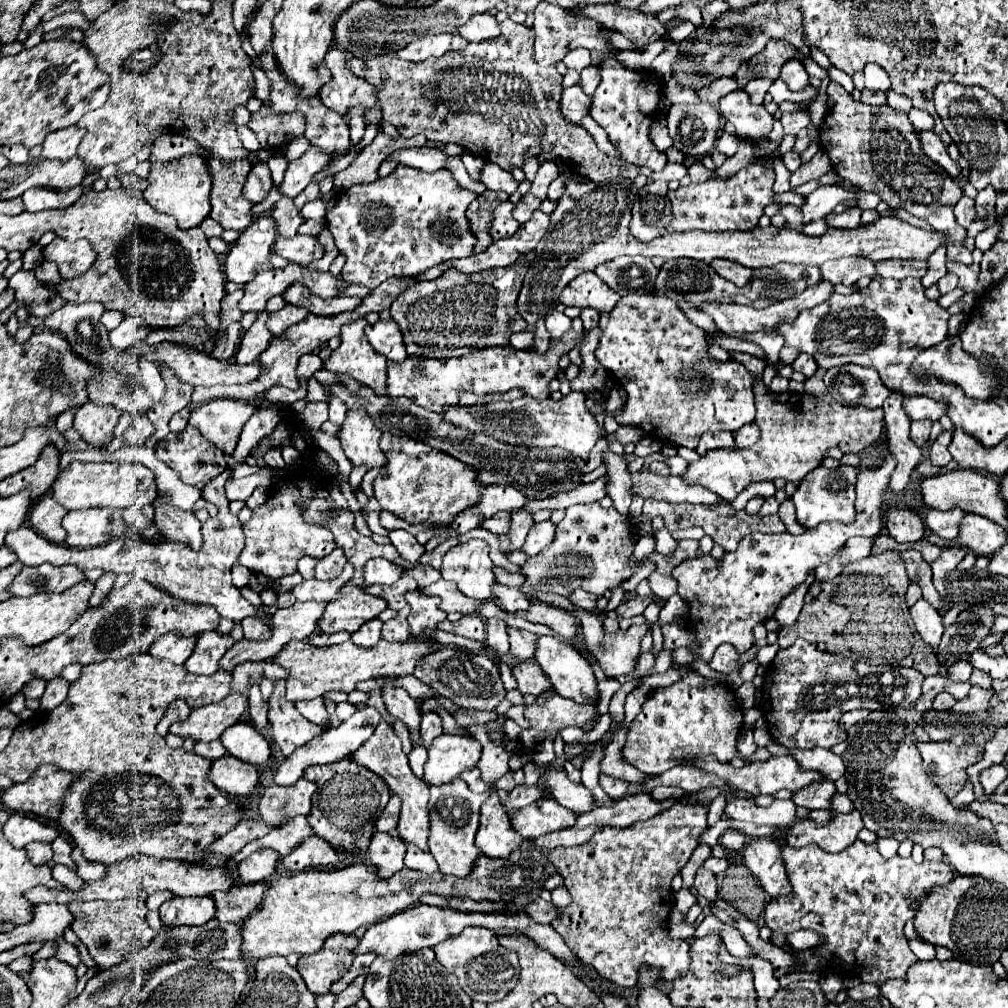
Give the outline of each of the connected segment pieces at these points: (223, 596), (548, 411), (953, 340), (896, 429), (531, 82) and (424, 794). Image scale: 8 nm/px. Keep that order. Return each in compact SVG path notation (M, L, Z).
M229 503L225 509L219 509L215 517L209 517L203 527L203 545L199 551L189 549L183 541L145 541L143 537L121 537L115 539L107 545L93 547L93 549L71 549L63 545L55 545L35 533L29 527L21 527L11 531L5 537L5 545L11 547L19 561L23 565L41 565L41 563L51 563L51 565L77 565L81 571L87 569L103 569L103 571L113 571L113 573L129 573L135 579L145 579L151 585L159 587L161 591L169 593L171 597L177 597L179 601L189 601L195 605L211 605L217 609L217 613L225 619L231 621L243 621L245 617L259 617L259 611L245 601L245 597L239 593L239 589L233 587L231 583L231 567L237 563L237 557L241 555L241 549L245 547L245 535L243 527L229 511Z
M571 391L561 401L545 399L537 401L533 397L521 397L511 403L499 401L485 407L459 407L461 413L447 411L443 415L445 421L463 425L471 429L473 433L485 433L491 437L497 437L501 441L507 441L511 445L525 445L525 447L563 447L573 457L579 457L583 461L589 461L589 451L597 443L599 437L605 437L607 443L615 443L615 433L605 433L603 427L595 421L595 415L585 407L587 395L581 391Z
M947 337L943 343L933 345L933 347L925 349L925 353L917 355L917 361L913 361L913 373L917 373L917 377L921 377L921 381L925 381L925 377L937 377L939 381L949 381L953 385L959 385L967 397L989 399L991 391L997 387L999 381L993 379L989 373L981 373L979 363L981 363L979 359L975 359L973 355L969 355L961 349L959 337Z
M891 393L891 397L885 401L885 427L887 427L887 443L891 453L897 457L897 467L891 473L891 485L889 491L893 495L907 493L909 479L917 463L921 461L921 449L913 445L909 439L909 417L903 413L903 393Z
M511 19L505 25L517 29L505 29L499 39L469 43L463 51L451 51L423 63L403 61L395 55L347 57L349 71L377 87L383 119L395 125L401 137L421 133L429 141L457 143L505 171L511 165L521 169L529 157L539 157L543 151L555 151L573 175L587 177L593 183L619 177L635 179L639 167L601 153L583 127L563 119L559 109L563 77L559 73L547 79L539 73L525 77L525 63L533 63L533 33Z
M381 721L375 729L375 733L371 735L371 739L359 747L359 751L351 757L353 761L357 761L359 765L365 765L367 769L371 769L373 773L377 773L381 779L385 779L385 783L389 785L389 789L393 793L397 793L403 801L401 807L401 819L397 825L399 831L399 839L405 843L413 843L417 845L421 851L427 851L427 835L429 835L429 785L421 779L415 777L415 773L409 767L407 755L401 751L401 739L393 733L393 727L389 727L385 721Z

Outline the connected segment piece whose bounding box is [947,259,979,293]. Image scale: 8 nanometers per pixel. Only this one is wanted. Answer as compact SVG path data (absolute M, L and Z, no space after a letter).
M947 259L947 271L955 273L959 277L959 287L965 289L967 293L973 291L977 277L979 277L979 265L963 265L963 263L955 263Z

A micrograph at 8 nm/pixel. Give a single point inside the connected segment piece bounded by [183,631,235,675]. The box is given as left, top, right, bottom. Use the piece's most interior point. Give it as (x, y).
(210, 647)

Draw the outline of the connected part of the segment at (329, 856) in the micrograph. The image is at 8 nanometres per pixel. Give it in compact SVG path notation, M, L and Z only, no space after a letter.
M309 837L297 849L283 857L283 867L287 871L305 871L305 869L335 869L337 853L321 837Z

